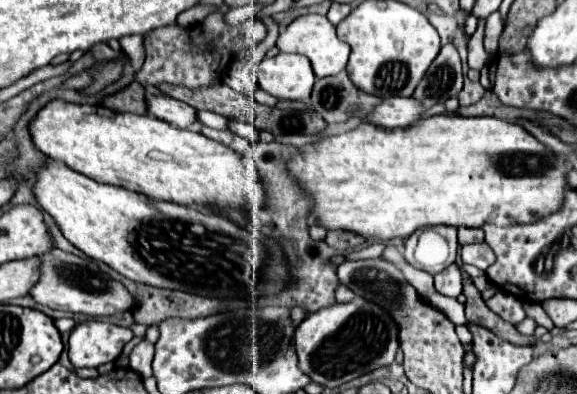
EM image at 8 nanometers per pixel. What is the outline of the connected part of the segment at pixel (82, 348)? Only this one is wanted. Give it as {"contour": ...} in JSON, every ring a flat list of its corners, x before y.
{"contour":[[96,319,84,321,70,331,68,357,74,367,98,367,114,361,132,337,128,327]]}

